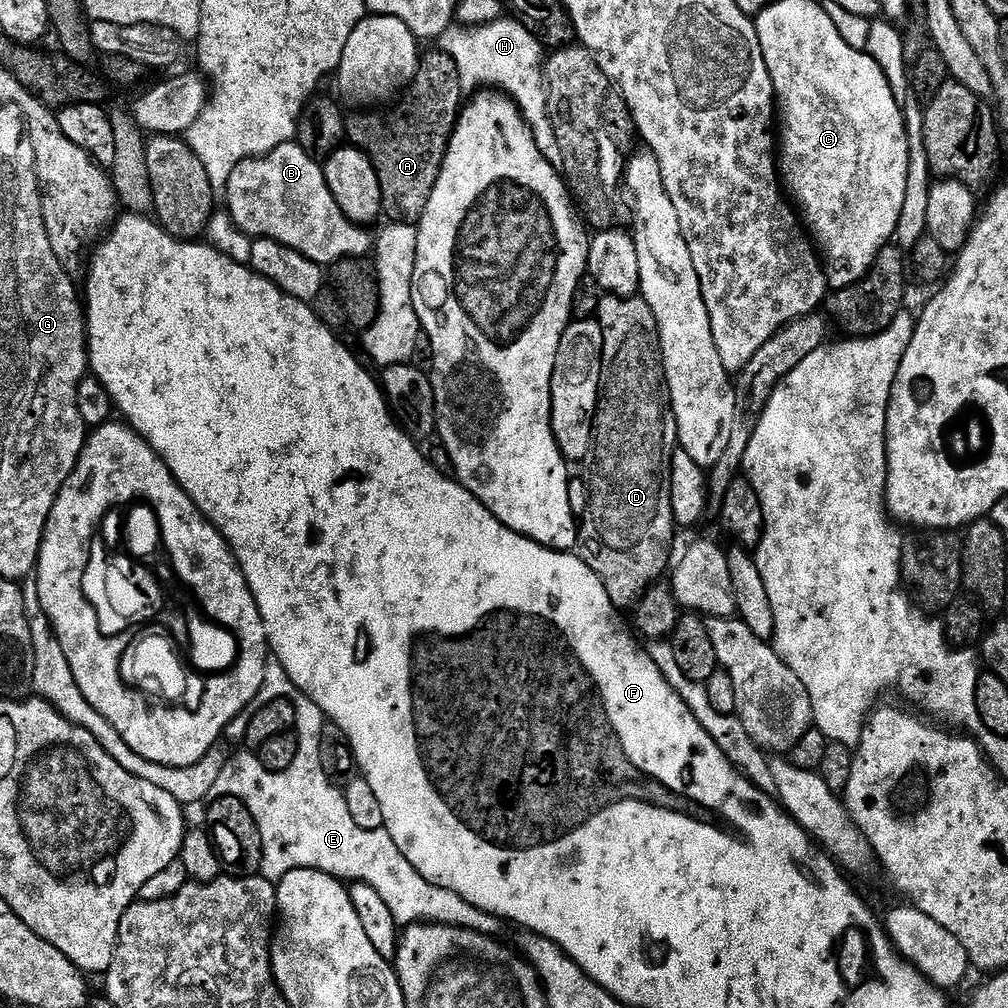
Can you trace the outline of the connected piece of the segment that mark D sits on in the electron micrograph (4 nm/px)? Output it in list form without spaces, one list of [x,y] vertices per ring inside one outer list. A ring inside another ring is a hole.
[[[637,294],[634,296],[620,297],[616,295],[605,295],[604,301],[600,304],[600,313],[598,319],[602,326],[602,338],[604,339],[604,349],[602,350],[602,378],[600,382],[599,404],[596,410],[595,424],[592,430],[592,447],[588,452],[586,466],[588,466],[588,505],[584,508],[584,516],[582,512],[582,523],[578,528],[578,555],[581,560],[586,562],[586,566],[590,566],[590,570],[594,574],[598,574],[598,578],[602,578],[606,594],[610,594],[610,602],[617,610],[631,609],[633,605],[639,601],[640,597],[648,591],[649,587],[661,579],[660,573],[654,567],[654,559],[656,553],[654,534],[658,532],[659,526],[663,520],[671,517],[671,464],[672,455],[678,449],[678,441],[676,439],[676,419],[670,407],[668,399],[668,389],[664,378],[664,361],[660,354],[660,331],[658,330],[658,322],[654,318],[654,310],[650,310],[650,306],[644,301],[644,297]]]

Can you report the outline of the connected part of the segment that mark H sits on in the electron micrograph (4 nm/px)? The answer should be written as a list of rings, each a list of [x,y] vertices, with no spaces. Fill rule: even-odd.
[[[501,18],[476,27],[452,26],[447,30],[444,44],[455,52],[463,67],[464,80],[472,89],[495,86],[507,93],[532,129],[532,137],[542,158],[557,170],[563,169],[562,149],[558,147],[552,119],[548,116],[548,89],[544,86],[546,48],[541,37],[516,20]]]

